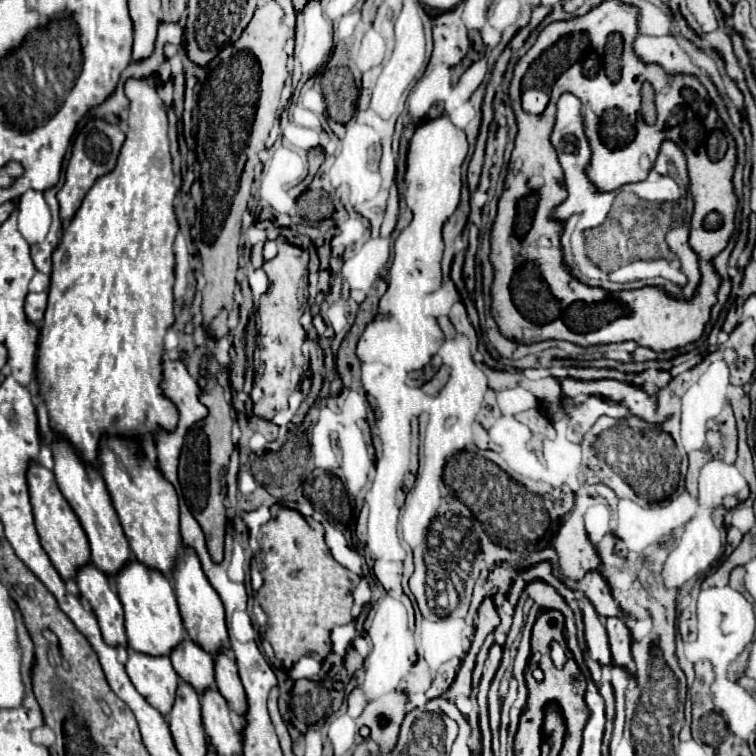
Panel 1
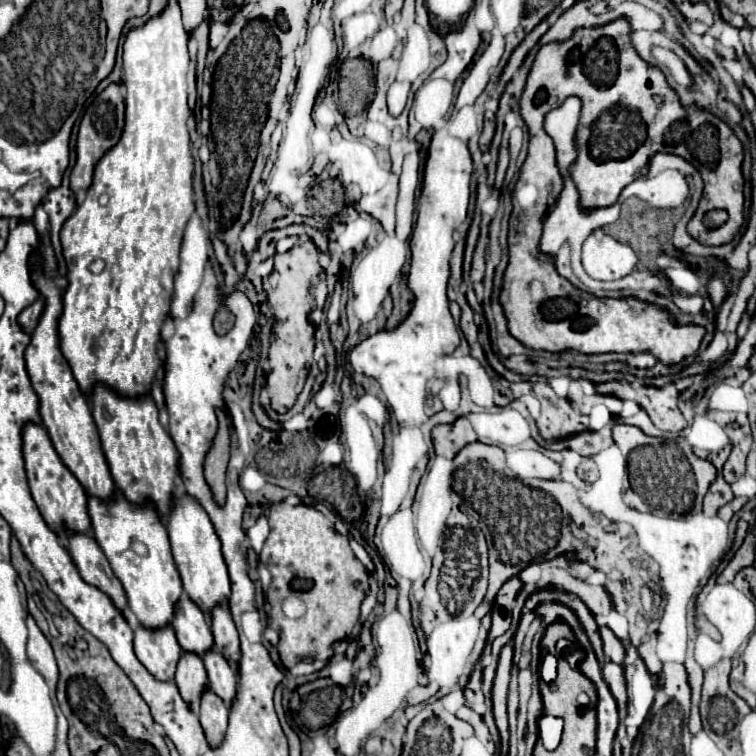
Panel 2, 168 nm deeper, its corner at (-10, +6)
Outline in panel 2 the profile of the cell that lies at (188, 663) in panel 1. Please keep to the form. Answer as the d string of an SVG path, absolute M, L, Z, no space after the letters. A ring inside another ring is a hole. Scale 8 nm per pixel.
M183 594L179 598L171 626L177 634L177 640L183 650L203 654L209 648L213 648L211 624L207 620L205 612L195 602L191 602L191 598L187 594Z

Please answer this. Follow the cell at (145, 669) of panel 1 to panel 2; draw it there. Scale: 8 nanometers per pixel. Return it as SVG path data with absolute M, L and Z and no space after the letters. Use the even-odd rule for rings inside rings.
M171 624L157 630L145 626L135 630L135 654L157 680L173 680L181 652Z

